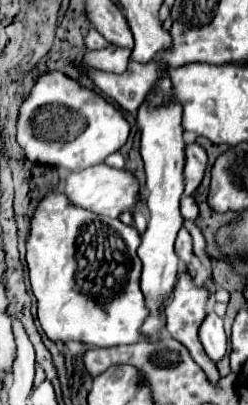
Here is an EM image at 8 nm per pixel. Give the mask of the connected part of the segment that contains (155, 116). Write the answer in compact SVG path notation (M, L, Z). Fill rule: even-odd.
M142 105L138 109L138 125L142 133L142 159L144 159L144 171L146 171L146 187L148 187L148 199L146 207L150 211L148 227L142 233L142 241L138 247L138 257L142 261L142 279L140 289L146 299L146 307L150 315L146 317L140 333L146 339L160 339L162 331L166 327L166 317L162 313L162 307L172 297L176 279L178 279L178 257L174 253L174 239L178 229L182 227L180 217L180 197L184 193L184 139L180 129L180 109L176 105L168 105L168 109L148 109L148 105Z

